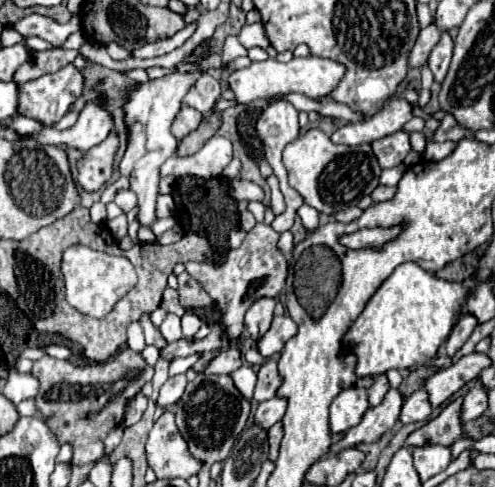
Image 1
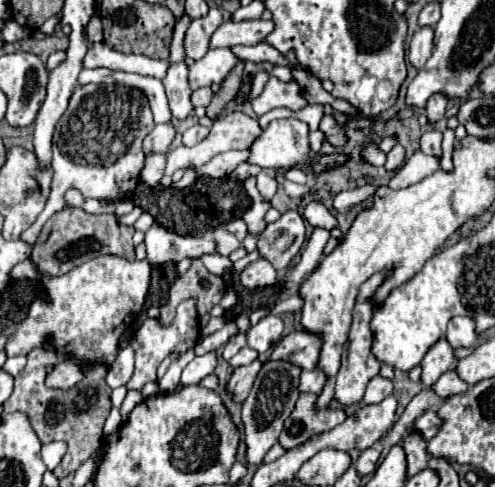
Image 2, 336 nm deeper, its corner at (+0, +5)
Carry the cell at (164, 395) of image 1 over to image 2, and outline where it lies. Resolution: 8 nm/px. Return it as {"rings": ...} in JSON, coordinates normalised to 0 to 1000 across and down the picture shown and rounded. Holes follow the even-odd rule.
{"rings":[[[422,721],[414,729],[402,729],[394,733],[374,758],[370,758],[370,770],[366,770],[366,786],[370,791],[394,791],[402,786],[410,774],[426,770],[438,754],[438,721]]]}

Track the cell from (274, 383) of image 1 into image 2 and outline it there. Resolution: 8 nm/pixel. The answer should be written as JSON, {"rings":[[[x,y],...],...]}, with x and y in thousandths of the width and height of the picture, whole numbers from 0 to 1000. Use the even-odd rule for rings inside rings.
{"rings":[[[616,676],[576,688],[552,717],[547,737],[580,737],[608,749],[612,758],[632,758],[648,725],[648,692]]]}

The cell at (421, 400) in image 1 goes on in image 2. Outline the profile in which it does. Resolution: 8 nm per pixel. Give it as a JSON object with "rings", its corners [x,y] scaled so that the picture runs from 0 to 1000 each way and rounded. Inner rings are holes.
{"rings":[[[903,762],[903,766],[895,766],[883,778],[883,786],[875,791],[875,799],[891,815],[911,815],[911,811],[923,811],[923,807],[939,807],[947,799],[947,791],[939,782],[931,782],[931,774],[923,770],[923,762]]]}

